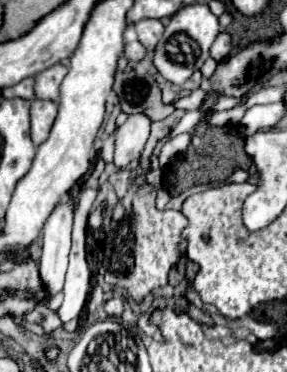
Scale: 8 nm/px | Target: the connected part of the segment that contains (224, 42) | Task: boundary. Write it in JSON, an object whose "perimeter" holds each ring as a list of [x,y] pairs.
{"perimeter":[[[221,31],[211,47],[211,57],[215,61],[223,61],[229,55],[229,51],[231,51],[231,35],[227,31]]]}

